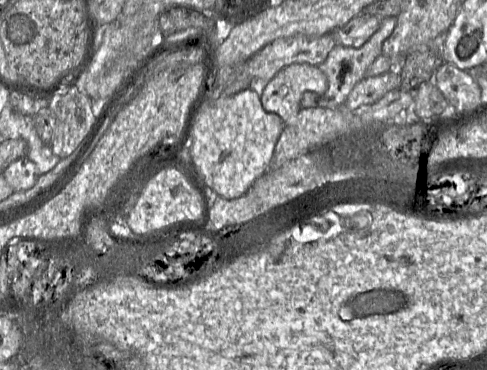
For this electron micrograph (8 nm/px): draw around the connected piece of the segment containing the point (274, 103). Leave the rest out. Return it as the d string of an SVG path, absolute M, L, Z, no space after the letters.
M291 64L265 84L260 95L261 104L285 123L295 122L303 109L303 95L306 92L324 95L327 89L326 75L319 66Z

